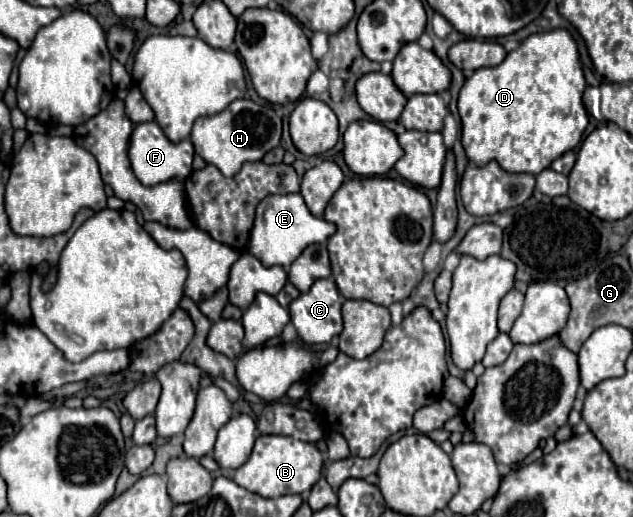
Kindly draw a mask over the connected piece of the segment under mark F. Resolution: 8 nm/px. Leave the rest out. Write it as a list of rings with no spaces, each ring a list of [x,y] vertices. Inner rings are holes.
[[[157,121],[139,123],[133,127],[131,141],[129,141],[129,161],[133,173],[143,185],[157,185],[169,179],[187,179],[191,175],[191,161],[193,161],[193,143],[183,139],[181,143],[171,143]]]

